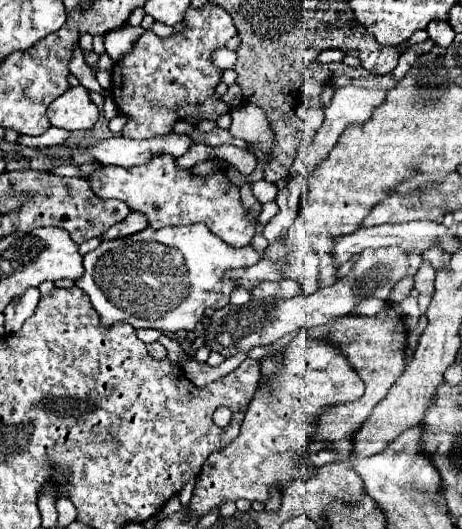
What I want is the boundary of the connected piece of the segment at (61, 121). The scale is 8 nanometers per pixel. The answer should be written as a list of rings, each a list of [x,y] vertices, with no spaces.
[[[78,85],[54,99],[48,107],[48,119],[52,127],[78,131],[78,129],[92,129],[98,121],[98,109],[90,101],[88,91]]]

